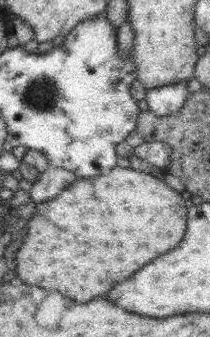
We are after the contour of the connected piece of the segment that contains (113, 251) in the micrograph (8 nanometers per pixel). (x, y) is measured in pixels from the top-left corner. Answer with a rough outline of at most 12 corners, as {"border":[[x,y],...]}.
{"border":[[132,168],[36,204],[18,278],[76,302],[186,230],[180,192]]}

